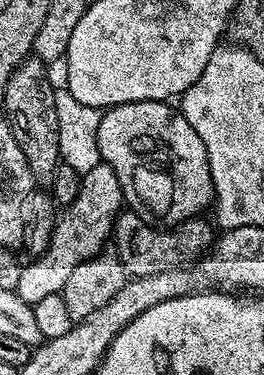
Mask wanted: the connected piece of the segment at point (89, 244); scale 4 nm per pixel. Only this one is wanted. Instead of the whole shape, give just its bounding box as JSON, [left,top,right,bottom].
[17,163,124,305]

